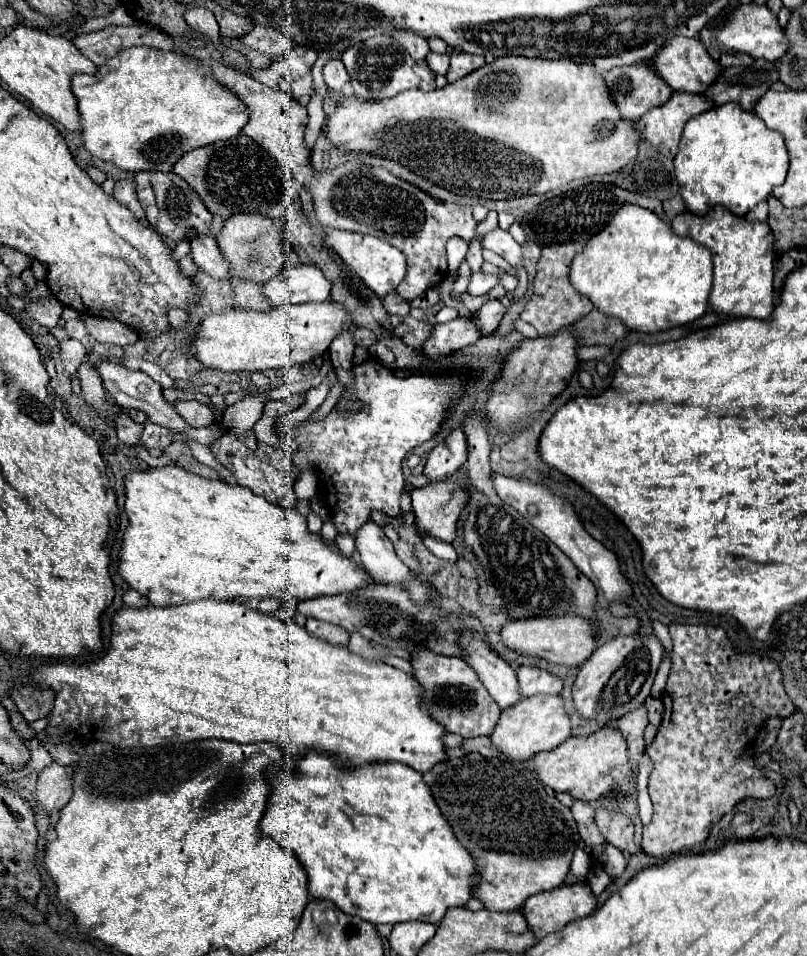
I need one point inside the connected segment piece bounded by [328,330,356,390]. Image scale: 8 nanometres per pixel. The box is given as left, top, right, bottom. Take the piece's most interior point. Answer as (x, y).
(341, 350)

